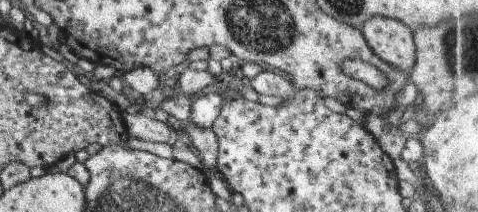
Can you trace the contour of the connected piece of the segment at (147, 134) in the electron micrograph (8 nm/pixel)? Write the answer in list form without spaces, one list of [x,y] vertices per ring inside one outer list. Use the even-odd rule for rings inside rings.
[[[122,112],[123,125],[127,131],[128,137],[136,138],[145,142],[166,143],[173,138],[173,133],[166,126],[166,120],[157,116],[153,119],[144,116],[144,114],[128,114]]]

